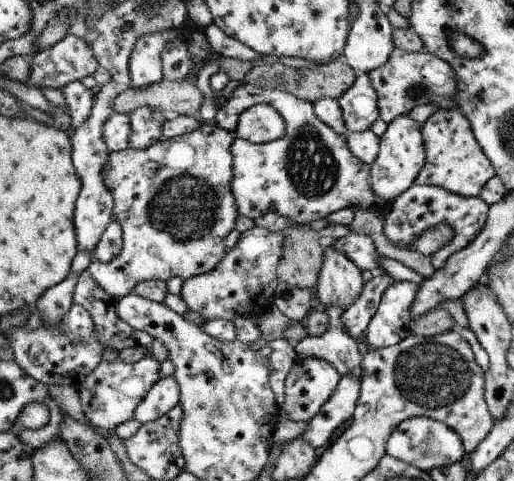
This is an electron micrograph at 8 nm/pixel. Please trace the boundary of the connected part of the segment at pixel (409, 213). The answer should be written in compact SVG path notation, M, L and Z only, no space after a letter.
M413 184L407 191L404 191L399 197L388 206L387 214L383 217L383 231L385 237L391 245L409 250L413 247L413 241L427 229L435 225L449 225L452 227L449 243L439 247L431 255L434 267L441 268L445 261L453 253L461 251L467 247L481 233L487 221L487 213L490 205L487 205L479 196L465 197L439 186L426 186Z

